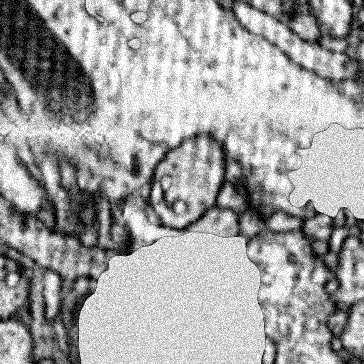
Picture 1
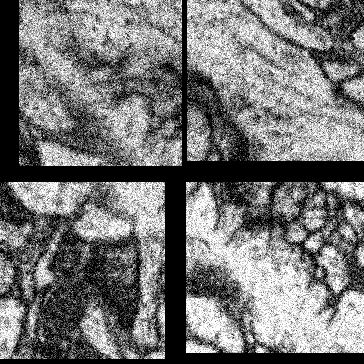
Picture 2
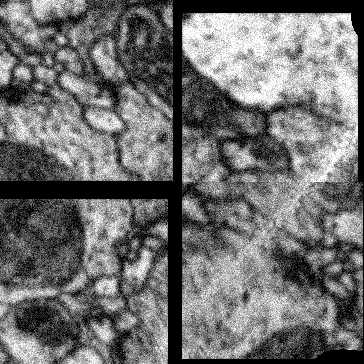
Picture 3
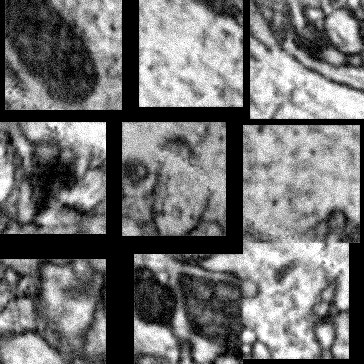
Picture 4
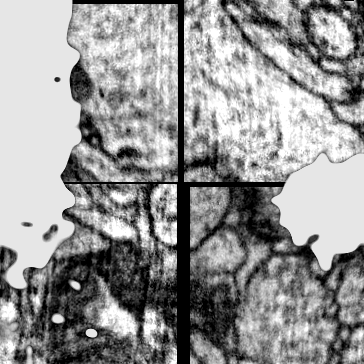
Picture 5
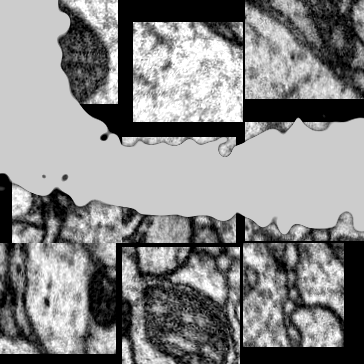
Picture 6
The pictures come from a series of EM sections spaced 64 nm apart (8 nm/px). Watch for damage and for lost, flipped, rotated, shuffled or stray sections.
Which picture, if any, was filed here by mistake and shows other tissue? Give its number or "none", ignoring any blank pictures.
3

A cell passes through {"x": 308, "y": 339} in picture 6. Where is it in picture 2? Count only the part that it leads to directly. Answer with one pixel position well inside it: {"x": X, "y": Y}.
{"x": 357, "y": 323}

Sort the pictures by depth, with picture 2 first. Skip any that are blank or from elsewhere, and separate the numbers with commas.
2, 5, 1, 4, 6

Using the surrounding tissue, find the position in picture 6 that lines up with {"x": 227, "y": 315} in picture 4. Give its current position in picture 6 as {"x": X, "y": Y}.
{"x": 191, "y": 326}

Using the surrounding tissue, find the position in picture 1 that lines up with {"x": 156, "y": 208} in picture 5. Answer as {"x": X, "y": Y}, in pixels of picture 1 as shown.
{"x": 161, "y": 182}

